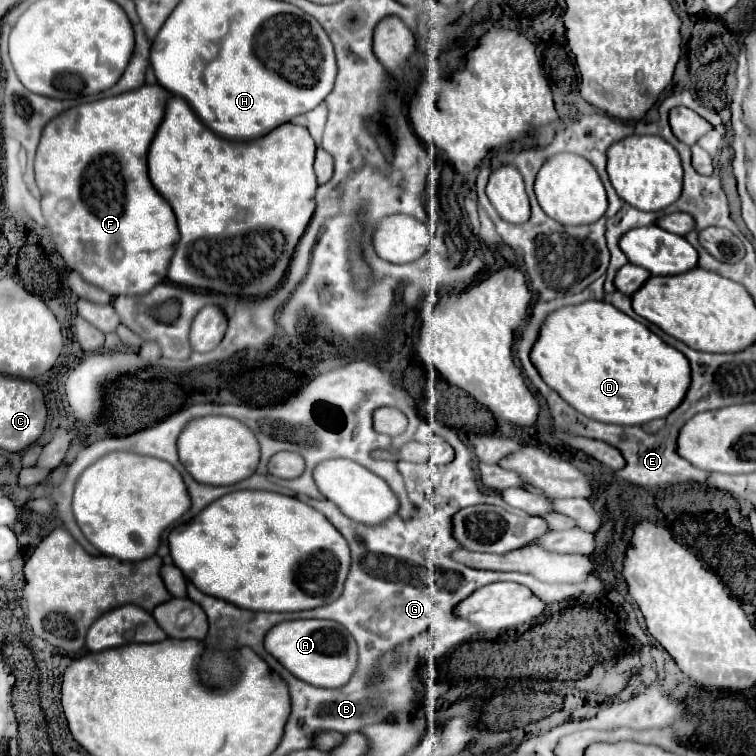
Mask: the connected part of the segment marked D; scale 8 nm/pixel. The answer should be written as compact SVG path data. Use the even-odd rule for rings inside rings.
M589 300L575 306L563 306L549 314L545 324L541 324L537 342L531 348L531 362L545 384L549 384L549 388L555 390L565 402L569 402L581 414L607 424L641 426L655 418L667 418L667 414L681 404L689 388L687 358L673 346L665 344L645 324L633 320L607 302Z

